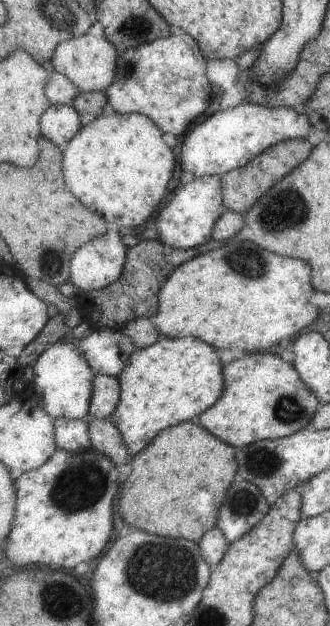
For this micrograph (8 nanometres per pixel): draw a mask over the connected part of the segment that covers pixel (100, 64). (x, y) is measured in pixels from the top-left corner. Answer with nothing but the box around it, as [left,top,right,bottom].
[51,34,119,92]

